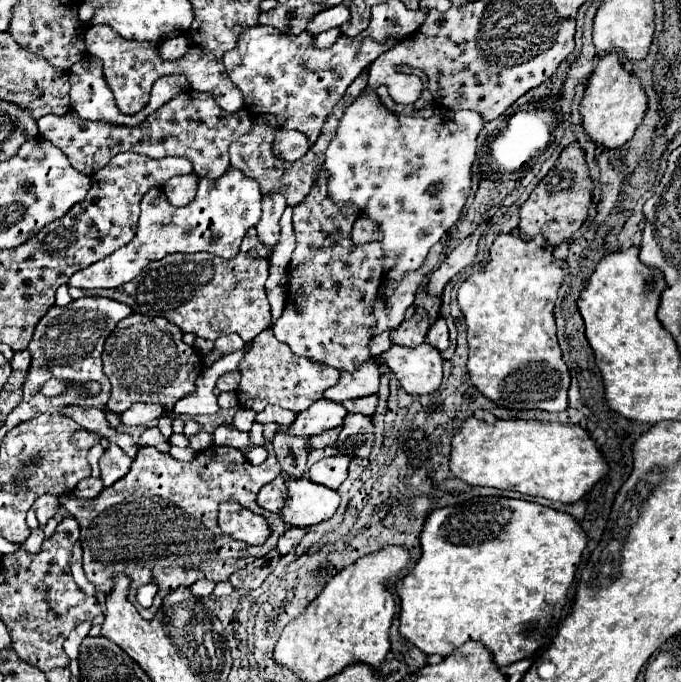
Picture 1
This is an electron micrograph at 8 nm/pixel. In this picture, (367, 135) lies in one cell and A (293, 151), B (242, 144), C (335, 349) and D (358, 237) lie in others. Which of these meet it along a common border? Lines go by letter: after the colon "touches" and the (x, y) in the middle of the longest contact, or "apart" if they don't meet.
A: apart
B: touches (328, 145)
C: touches (332, 199)
D: touches (373, 221)

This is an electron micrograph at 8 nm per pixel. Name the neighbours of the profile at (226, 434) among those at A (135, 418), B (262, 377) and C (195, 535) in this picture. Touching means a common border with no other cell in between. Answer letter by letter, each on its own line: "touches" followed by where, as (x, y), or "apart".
A: apart
B: apart
C: touches (228, 446)

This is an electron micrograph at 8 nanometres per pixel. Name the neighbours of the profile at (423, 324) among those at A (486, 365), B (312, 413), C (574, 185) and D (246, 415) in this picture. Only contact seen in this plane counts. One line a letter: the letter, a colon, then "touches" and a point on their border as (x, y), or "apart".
A: apart
B: apart
C: apart
D: apart

